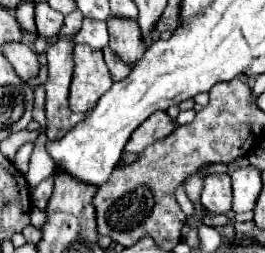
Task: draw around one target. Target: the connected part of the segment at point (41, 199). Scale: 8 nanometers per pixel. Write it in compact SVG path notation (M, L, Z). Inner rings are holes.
M54 176L42 180L42 182L32 190L32 198L34 198L36 208L40 208L40 210L46 208L48 200L50 200L50 196L52 196L52 190L54 190Z

